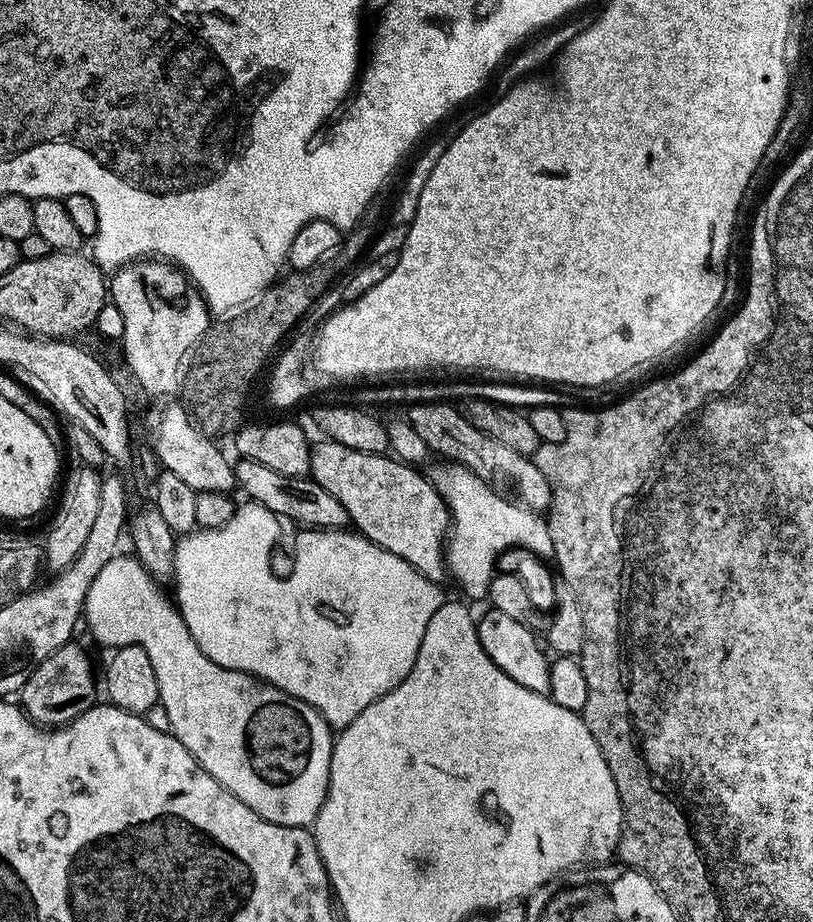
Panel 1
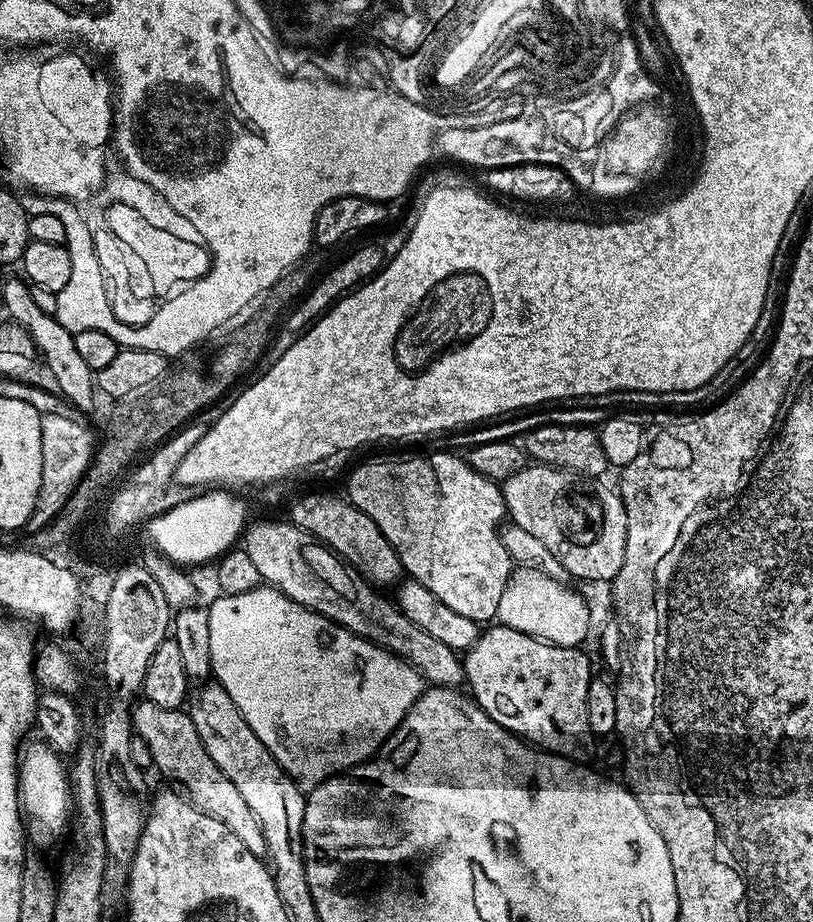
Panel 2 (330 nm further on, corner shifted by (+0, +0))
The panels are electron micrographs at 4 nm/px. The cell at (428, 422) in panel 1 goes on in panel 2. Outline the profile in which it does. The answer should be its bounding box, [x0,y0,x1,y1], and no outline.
[502,463,626,582]

